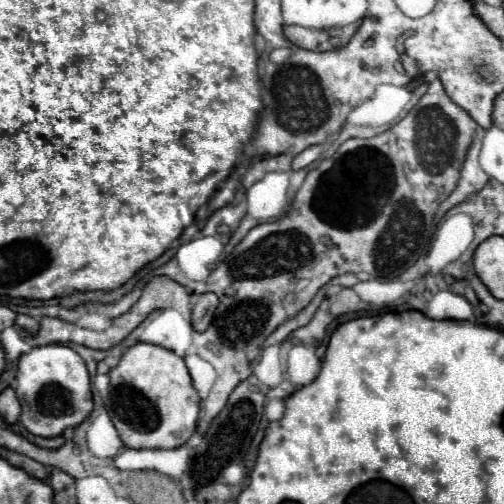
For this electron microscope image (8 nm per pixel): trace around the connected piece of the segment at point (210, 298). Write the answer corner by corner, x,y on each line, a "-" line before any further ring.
211,292
197,296
197,304
193,306
193,314
191,314
191,324
193,324
193,328
197,332
205,332
207,330
207,326
213,320
217,302
219,302
219,298
215,294
211,294

